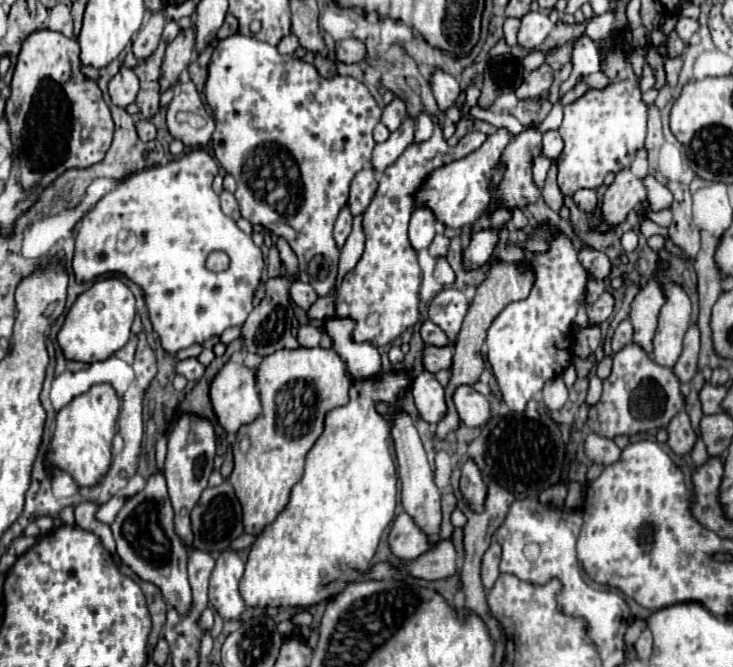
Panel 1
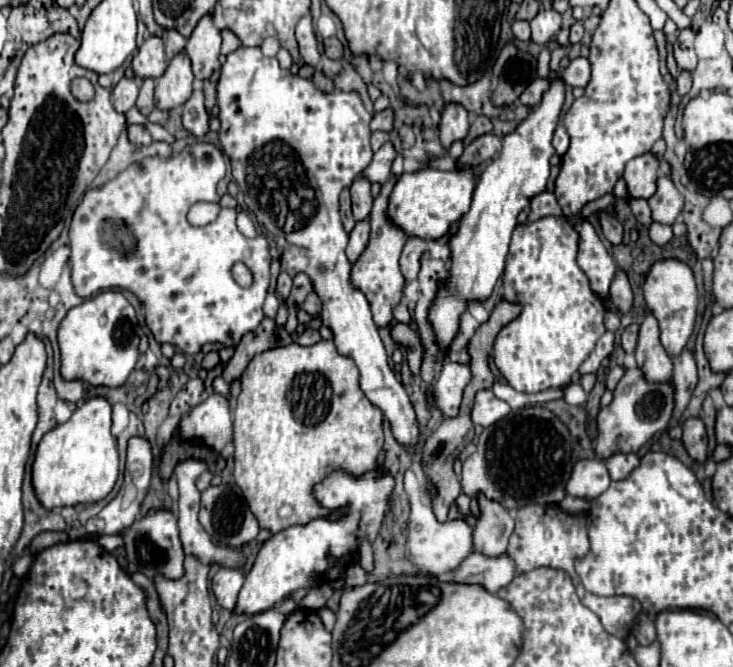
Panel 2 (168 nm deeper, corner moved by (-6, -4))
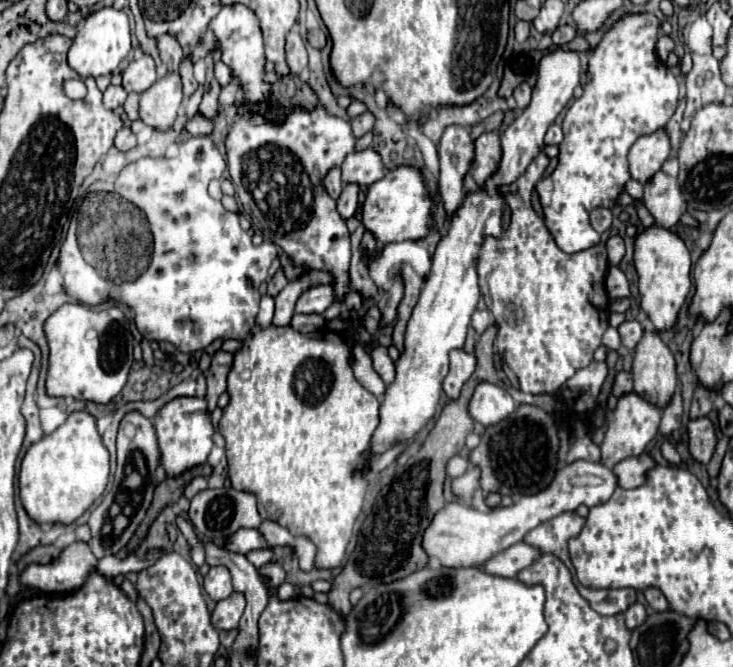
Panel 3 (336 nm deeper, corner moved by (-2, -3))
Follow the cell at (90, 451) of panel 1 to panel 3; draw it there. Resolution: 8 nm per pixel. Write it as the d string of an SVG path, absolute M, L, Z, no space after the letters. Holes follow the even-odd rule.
M73 412L53 434L35 442L19 472L19 496L35 524L71 524L105 490L109 480L109 452L101 442L95 418L87 412Z

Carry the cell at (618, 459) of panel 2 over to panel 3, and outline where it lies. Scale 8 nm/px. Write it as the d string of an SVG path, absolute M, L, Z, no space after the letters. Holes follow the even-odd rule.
M641 454L641 456L633 456L627 460L621 460L613 472L619 478L619 486L621 488L637 488L647 480L647 472L655 466L655 460L649 454Z

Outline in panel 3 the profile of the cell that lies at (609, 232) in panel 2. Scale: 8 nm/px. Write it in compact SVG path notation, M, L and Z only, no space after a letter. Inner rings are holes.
M611 236L607 240L607 254L609 254L609 264L619 264L621 258L625 256L625 246L623 246L623 238L621 236Z

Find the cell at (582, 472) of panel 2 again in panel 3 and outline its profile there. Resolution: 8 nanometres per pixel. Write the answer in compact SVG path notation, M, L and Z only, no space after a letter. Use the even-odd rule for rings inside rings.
M577 460L557 470L553 482L537 494L529 494L519 498L513 506L507 508L493 508L489 512L479 512L463 502L451 502L443 510L439 510L425 530L423 536L423 548L429 556L435 556L441 560L447 568L461 568L461 566L481 566L491 556L507 550L509 546L523 542L525 534L539 526L541 522L547 522L555 518L557 514L577 510L577 506L597 506L611 498L613 490L617 488L617 476L611 468L599 464L599 462L587 462Z

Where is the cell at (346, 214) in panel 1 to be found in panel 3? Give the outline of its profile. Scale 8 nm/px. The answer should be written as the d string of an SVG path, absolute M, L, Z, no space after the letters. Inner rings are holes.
M331 168L331 172L327 172L323 186L327 188L327 194L331 198L337 198L341 194L341 172L339 172L339 168Z

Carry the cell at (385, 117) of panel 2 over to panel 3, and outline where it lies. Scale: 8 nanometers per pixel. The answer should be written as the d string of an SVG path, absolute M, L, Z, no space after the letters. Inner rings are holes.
M363 112L361 116L353 118L351 120L351 130L353 130L353 136L355 138L361 138L365 132L369 132L375 124L375 116L371 112Z

